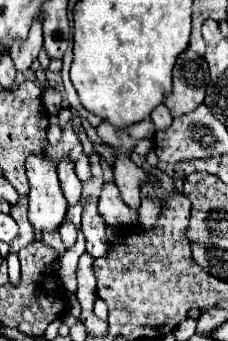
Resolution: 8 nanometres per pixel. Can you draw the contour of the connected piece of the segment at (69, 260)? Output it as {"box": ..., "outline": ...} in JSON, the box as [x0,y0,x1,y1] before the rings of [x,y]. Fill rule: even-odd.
{"box":[59,230,85,292],"outline":[[[77,230],[77,242],[61,256],[59,260],[59,278],[63,282],[63,288],[67,292],[75,292],[77,290],[77,260],[79,256],[85,252],[85,236],[81,234],[81,230]]]}

